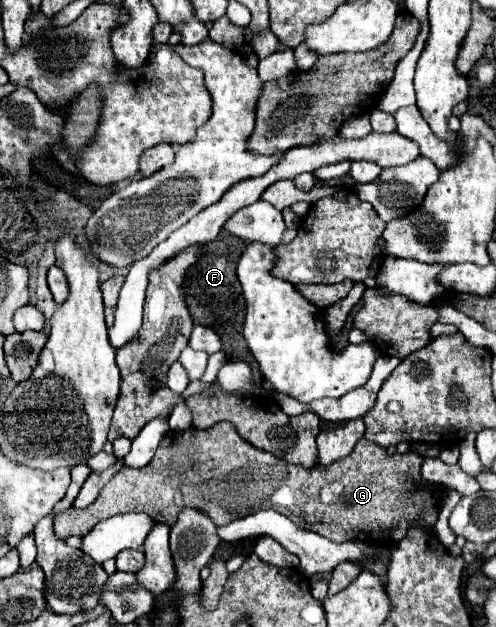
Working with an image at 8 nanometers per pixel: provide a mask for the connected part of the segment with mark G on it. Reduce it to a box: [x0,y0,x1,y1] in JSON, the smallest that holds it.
[54,422,444,550]

